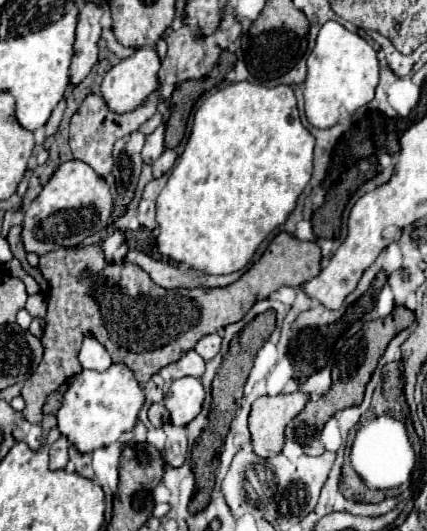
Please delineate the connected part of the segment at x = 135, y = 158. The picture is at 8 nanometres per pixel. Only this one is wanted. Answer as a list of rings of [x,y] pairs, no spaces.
[[[139,130],[131,132],[115,142],[113,212],[111,212],[111,222],[107,226],[111,226],[119,216],[123,216],[127,212],[127,206],[133,200],[133,194],[135,194],[135,188],[139,182],[139,174],[141,174],[141,166],[143,166],[143,160],[141,160],[143,142],[145,142],[145,134],[141,134]]]

